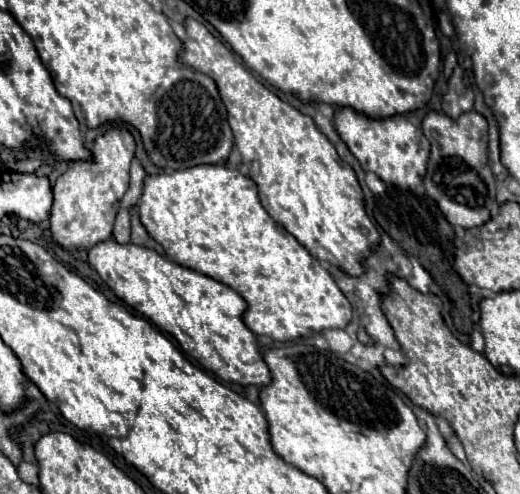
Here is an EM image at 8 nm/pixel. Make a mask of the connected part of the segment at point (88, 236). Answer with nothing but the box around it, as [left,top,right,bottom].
[50,128,136,248]

